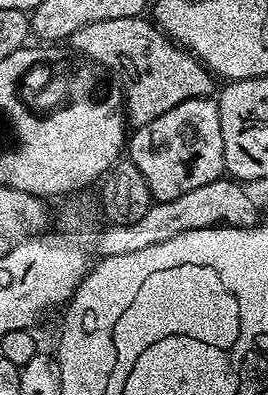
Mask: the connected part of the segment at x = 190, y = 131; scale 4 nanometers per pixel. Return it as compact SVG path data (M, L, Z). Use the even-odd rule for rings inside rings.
M216 98L188 99L168 113L155 117L155 121L147 121L147 125L136 128L127 139L127 157L143 173L147 180L147 189L151 189L154 200L175 201L175 197L183 197L183 193L191 193L191 189L199 189L199 185L207 185L211 181L222 178L226 174L223 157L223 128L219 125L219 105Z

